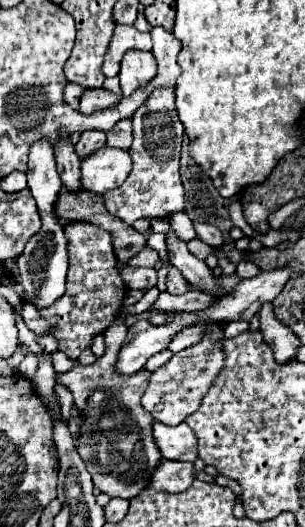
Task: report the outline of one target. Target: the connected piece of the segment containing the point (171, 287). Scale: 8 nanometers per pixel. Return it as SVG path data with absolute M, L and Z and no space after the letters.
M172 267L166 277L166 291L172 295L182 295L188 291L188 283L176 267Z

